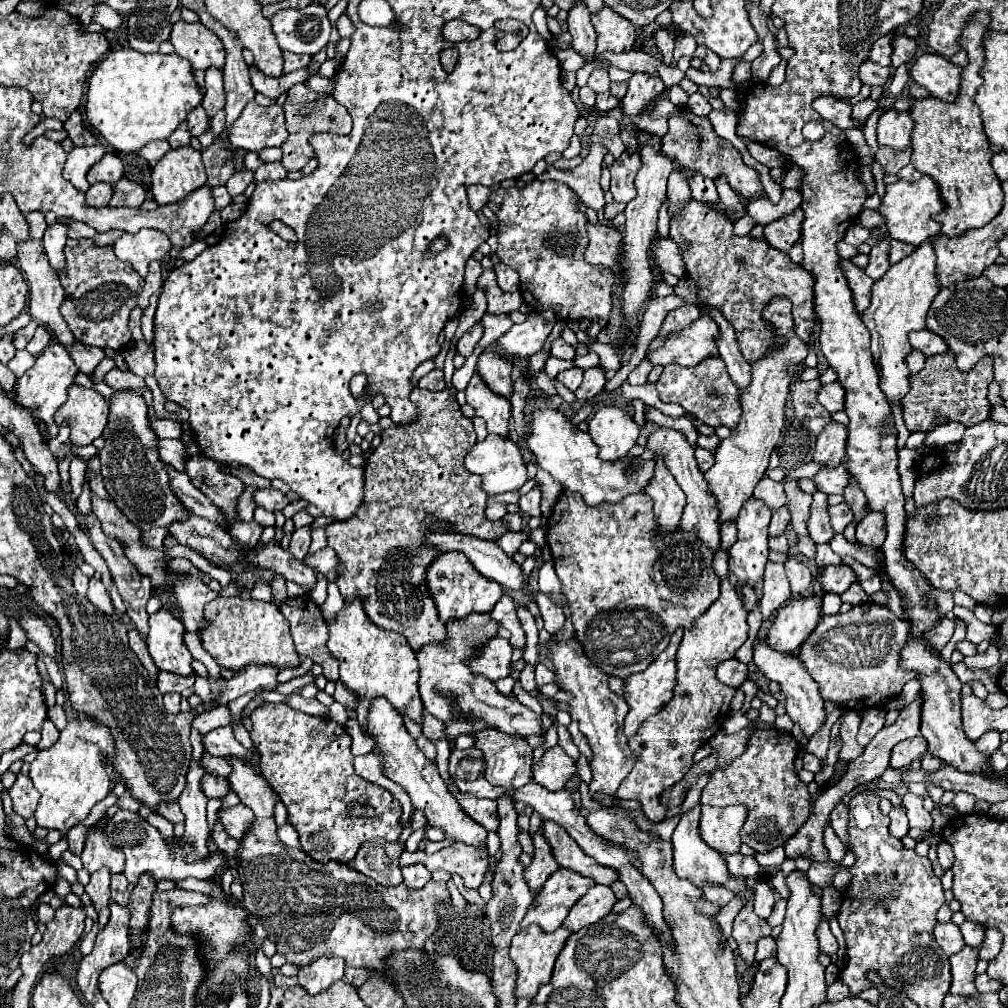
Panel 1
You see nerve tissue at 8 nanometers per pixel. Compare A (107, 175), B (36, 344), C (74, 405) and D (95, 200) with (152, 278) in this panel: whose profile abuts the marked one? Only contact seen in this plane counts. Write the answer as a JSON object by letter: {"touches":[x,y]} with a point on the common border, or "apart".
{"A":"apart","B":"apart","C":"apart","D":"apart"}

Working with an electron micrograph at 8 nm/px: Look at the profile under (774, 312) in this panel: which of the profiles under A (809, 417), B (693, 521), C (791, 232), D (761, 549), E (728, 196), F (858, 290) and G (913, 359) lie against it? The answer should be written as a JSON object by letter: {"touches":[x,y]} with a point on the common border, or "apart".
{"A":{"touches":[789,389]},"B":{"touches":[714,497]},"C":"apart","D":{"touches":[741,507]},"E":"apart","F":"apart","G":"apart"}

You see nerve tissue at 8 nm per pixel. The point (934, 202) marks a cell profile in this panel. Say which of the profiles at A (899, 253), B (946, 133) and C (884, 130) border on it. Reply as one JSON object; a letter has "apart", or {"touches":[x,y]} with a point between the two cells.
{"A":{"touches":[904,241]},"B":{"touches":[941,196]},"C":"apart"}

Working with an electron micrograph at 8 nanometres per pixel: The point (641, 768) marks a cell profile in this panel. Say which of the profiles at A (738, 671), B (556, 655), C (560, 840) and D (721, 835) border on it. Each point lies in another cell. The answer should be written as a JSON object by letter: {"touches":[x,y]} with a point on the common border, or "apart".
{"A":{"touches":[719,679]},"B":{"touches":[632,766]},"C":"apart","D":"apart"}

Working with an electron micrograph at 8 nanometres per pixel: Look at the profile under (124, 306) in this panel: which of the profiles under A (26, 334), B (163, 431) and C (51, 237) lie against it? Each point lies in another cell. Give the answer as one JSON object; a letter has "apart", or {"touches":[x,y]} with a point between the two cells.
{"A":"apart","B":"apart","C":{"touches":[64,257]}}

